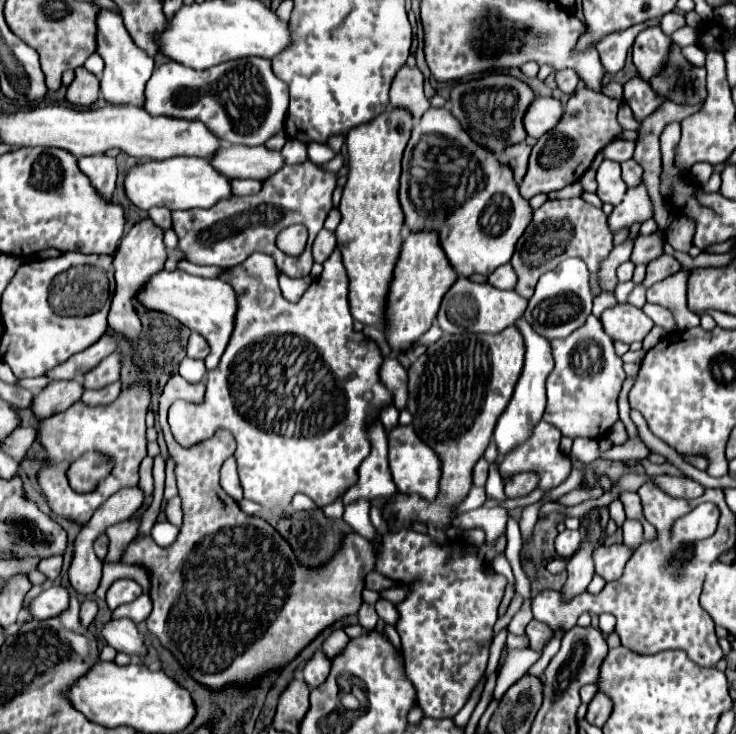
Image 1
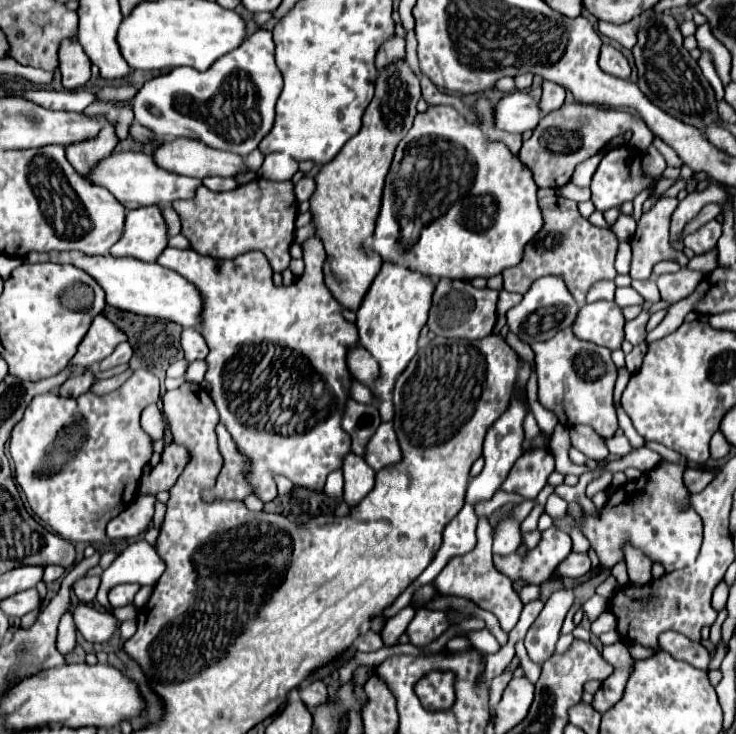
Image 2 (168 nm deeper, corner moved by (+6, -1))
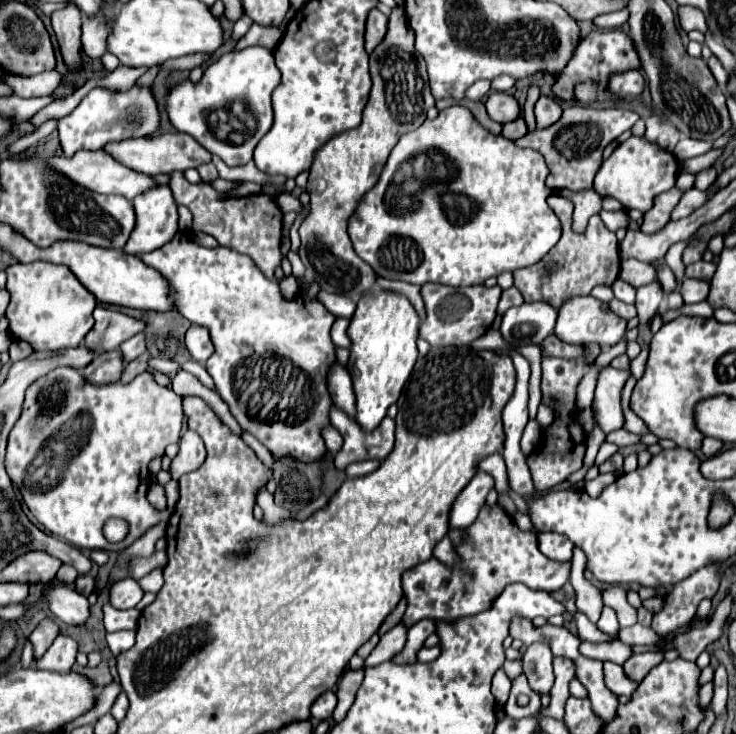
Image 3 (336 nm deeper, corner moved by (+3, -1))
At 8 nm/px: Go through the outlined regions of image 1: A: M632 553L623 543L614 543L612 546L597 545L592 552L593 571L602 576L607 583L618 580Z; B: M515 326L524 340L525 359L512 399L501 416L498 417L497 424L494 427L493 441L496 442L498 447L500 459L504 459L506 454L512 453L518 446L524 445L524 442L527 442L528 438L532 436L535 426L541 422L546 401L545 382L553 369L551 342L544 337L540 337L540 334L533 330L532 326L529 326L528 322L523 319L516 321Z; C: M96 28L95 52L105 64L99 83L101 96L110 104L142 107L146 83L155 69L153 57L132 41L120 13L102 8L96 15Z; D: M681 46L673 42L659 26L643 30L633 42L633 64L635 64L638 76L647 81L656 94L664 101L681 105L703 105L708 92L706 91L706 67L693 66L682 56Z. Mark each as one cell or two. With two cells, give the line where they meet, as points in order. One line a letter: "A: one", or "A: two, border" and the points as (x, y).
A: one
B: one
C: one
D: two, border (672, 40), (660, 68), (646, 80)

